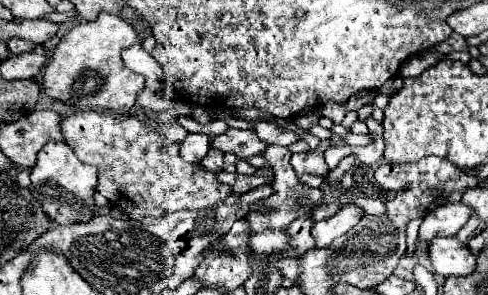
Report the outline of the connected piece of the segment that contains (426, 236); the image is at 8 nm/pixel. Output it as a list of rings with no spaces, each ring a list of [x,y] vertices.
[[[448,203],[430,211],[420,225],[420,241],[430,243],[434,237],[454,237],[458,229],[470,219],[472,209],[464,203]]]

